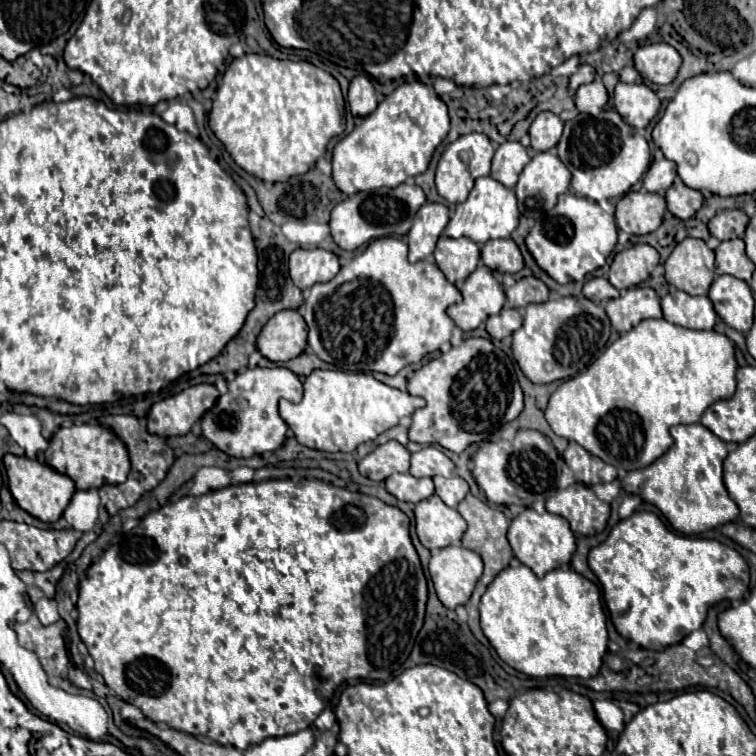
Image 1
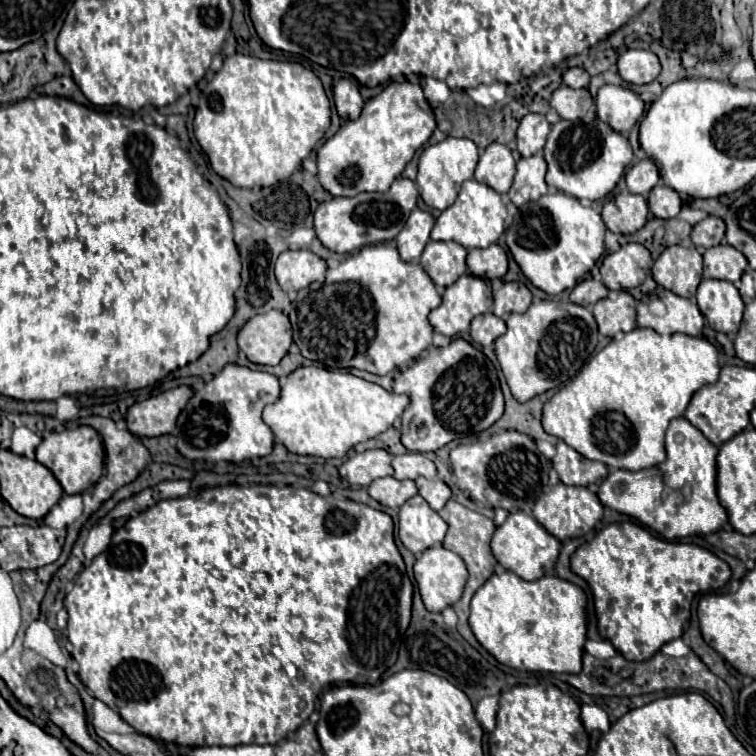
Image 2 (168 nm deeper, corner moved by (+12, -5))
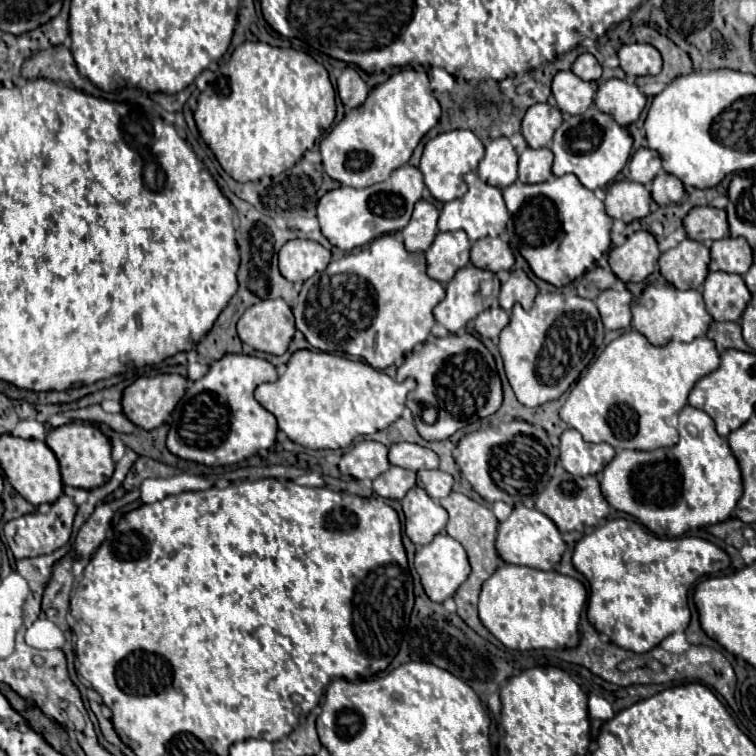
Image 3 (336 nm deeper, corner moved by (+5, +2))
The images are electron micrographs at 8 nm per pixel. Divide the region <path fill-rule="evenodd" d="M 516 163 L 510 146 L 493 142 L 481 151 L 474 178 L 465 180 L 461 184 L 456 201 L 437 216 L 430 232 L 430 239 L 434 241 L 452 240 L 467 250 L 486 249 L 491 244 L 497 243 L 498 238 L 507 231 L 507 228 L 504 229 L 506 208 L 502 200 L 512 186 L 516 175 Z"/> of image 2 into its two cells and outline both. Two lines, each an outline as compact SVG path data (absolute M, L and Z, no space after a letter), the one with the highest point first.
M493 142L480 152L474 179L504 197L516 175L516 163L510 146Z
M476 179L465 180L461 184L460 193L456 201L443 210L435 219L434 226L430 232L430 239L434 241L458 242L469 249L486 249L491 244L497 243L498 238L507 231L504 229L506 220L506 208L502 204L504 198L495 192L490 186L486 186Z

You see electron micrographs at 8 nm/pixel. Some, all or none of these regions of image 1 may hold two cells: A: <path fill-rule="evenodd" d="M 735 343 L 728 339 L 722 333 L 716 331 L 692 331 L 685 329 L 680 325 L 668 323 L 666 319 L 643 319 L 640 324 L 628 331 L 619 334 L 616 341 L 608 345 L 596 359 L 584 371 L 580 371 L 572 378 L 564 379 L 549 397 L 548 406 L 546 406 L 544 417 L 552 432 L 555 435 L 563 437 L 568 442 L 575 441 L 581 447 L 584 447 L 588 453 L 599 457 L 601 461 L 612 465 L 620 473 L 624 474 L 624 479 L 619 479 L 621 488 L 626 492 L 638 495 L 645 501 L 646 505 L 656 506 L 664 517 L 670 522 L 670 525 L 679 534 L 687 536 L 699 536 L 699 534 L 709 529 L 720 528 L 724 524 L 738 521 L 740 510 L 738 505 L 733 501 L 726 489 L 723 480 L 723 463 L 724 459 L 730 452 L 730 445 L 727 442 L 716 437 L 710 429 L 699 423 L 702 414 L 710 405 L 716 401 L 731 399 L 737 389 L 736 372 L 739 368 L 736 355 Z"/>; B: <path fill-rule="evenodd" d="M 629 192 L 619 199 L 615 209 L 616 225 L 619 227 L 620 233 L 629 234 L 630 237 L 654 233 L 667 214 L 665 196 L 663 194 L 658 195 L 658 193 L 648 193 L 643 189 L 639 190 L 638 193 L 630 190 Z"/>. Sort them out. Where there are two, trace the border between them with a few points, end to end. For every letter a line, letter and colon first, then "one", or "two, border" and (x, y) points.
A: two, border (698, 422), (675, 424), (669, 430), (672, 444), (660, 456), (644, 468), (623, 473)
B: one

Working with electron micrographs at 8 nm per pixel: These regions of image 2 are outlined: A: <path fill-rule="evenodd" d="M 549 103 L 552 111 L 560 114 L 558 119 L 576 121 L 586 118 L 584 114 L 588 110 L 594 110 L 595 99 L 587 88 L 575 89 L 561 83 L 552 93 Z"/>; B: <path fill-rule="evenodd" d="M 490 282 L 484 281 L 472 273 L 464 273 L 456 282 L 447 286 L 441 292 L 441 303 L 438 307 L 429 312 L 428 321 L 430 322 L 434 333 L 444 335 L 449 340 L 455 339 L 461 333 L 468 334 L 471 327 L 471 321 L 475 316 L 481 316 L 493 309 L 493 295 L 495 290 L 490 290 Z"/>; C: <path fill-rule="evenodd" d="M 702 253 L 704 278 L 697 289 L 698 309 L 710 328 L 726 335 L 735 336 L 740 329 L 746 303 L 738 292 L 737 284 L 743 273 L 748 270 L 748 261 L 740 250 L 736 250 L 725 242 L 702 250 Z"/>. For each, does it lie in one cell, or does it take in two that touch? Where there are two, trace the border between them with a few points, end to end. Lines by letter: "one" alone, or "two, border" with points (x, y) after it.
A: one
B: one
C: two, border (704, 278), (725, 279), (736, 284)

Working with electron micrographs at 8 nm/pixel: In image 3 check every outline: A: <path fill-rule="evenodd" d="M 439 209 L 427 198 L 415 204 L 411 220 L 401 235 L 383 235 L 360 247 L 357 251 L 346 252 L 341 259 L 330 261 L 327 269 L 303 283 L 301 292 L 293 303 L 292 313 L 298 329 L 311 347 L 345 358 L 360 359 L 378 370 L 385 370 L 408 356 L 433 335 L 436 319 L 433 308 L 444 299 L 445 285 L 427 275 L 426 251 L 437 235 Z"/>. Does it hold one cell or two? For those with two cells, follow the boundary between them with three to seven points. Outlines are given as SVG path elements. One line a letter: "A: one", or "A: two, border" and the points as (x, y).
A: two, border (402, 236), (403, 245), (409, 251), (425, 252)

